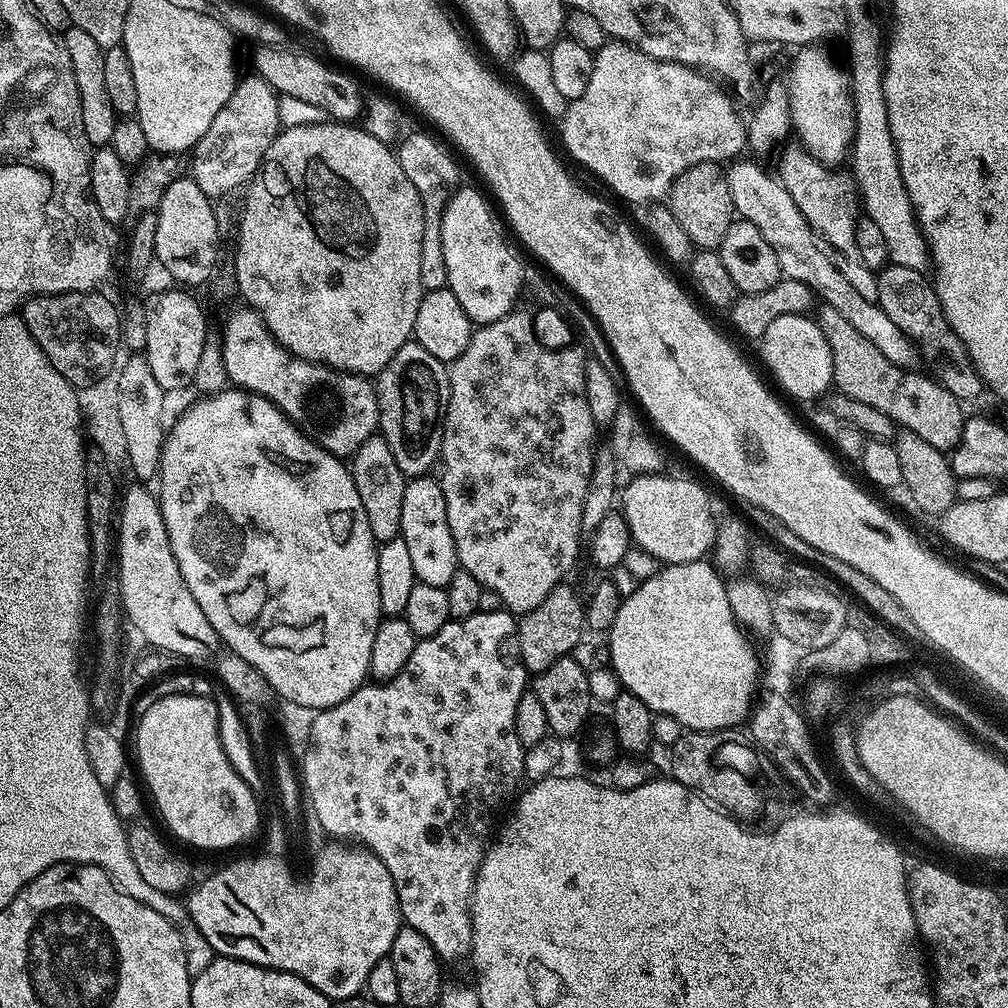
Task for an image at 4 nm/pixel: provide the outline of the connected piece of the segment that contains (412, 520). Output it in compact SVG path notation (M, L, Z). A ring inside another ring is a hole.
M425 474L411 477L407 481L406 494L402 494L402 526L399 539L404 540L410 550L417 581L421 584L447 588L450 578L454 578L458 561L454 538L446 522L446 498L442 494L439 479Z

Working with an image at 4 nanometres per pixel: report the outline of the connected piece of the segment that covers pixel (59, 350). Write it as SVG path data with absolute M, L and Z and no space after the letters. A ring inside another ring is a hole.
M99 291L58 293L56 295L30 295L22 304L22 319L30 334L34 334L34 342L42 346L46 358L70 382L73 388L79 390L98 382L117 363L116 347L122 344L122 316L116 313L116 308L100 296Z

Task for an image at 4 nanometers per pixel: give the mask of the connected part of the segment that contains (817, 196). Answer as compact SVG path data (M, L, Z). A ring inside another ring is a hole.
M794 142L780 156L778 179L782 186L786 186L790 198L794 198L798 210L802 210L802 218L806 218L817 237L833 253L840 252L838 263L846 278L850 278L850 286L854 286L854 290L858 290L862 298L876 302L880 299L880 291L876 285L877 273L862 262L860 247L856 241L856 224L862 218L860 189L851 171L839 172L838 169L840 168L821 163L807 148Z

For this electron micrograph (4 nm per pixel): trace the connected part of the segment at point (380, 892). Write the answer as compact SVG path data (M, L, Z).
M340 846L337 852L325 850L320 856L315 857L314 864L316 865L312 868L312 877L309 878L308 884L292 884L292 876L288 873L287 866L283 864L283 859L271 854L263 855L252 856L249 860L236 860L233 864L218 869L213 876L206 877L196 889L193 887L187 893L187 896L189 895L188 900L186 899L187 919L202 933L206 938L206 942L210 942L213 953L217 957L231 956L232 959L244 960L247 964L259 964L262 968L273 968L279 972L289 972L298 978L302 978L310 986L314 986L314 990L318 990L333 1002L361 995L365 991L370 978L370 970L374 970L376 963L385 959L391 953L394 938L402 927L398 894L394 890L394 878L390 878L390 870L386 870L386 866L382 866L382 862L374 853L365 850L363 847Z

